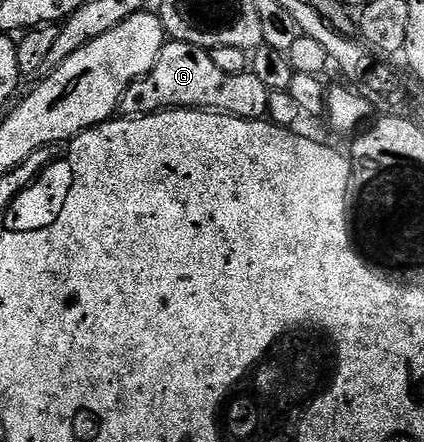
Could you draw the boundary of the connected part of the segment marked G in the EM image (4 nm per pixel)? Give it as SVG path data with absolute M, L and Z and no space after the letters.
M167 41L156 65L124 93L120 111L123 116L137 117L167 109L205 109L241 119L261 119L266 115L270 92L253 73L223 73L207 48Z

